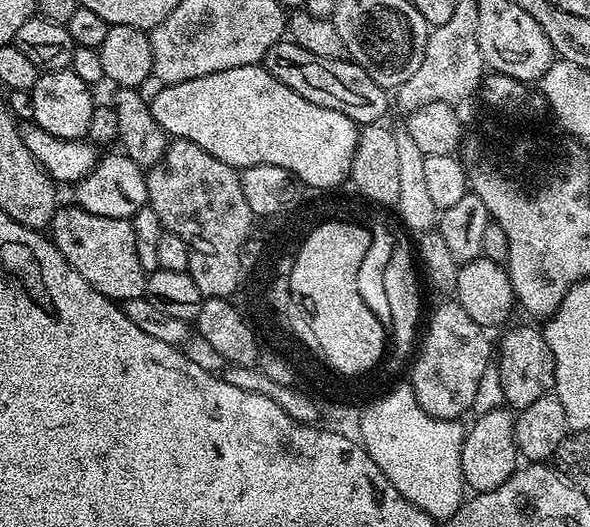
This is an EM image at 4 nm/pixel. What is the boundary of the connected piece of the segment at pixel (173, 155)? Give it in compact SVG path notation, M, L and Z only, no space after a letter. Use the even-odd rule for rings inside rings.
M172 139L161 159L147 168L146 178L148 206L154 209L154 213L158 213L164 230L178 233L178 237L182 237L182 241L186 241L189 247L200 247L199 252L208 251L208 255L224 259L224 255L232 255L232 251L237 251L242 242L249 241L254 216L242 194L240 171L218 161L218 157L206 153L206 149L185 139Z

